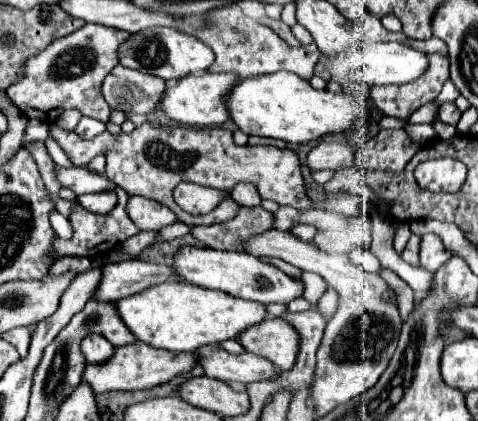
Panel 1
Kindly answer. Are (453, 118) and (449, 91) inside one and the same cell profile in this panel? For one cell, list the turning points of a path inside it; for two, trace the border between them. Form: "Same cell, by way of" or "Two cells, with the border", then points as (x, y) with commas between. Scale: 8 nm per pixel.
Two cells, with the border (438, 105), (441, 105), (442, 103), (447, 103), (448, 101), (454, 101)

